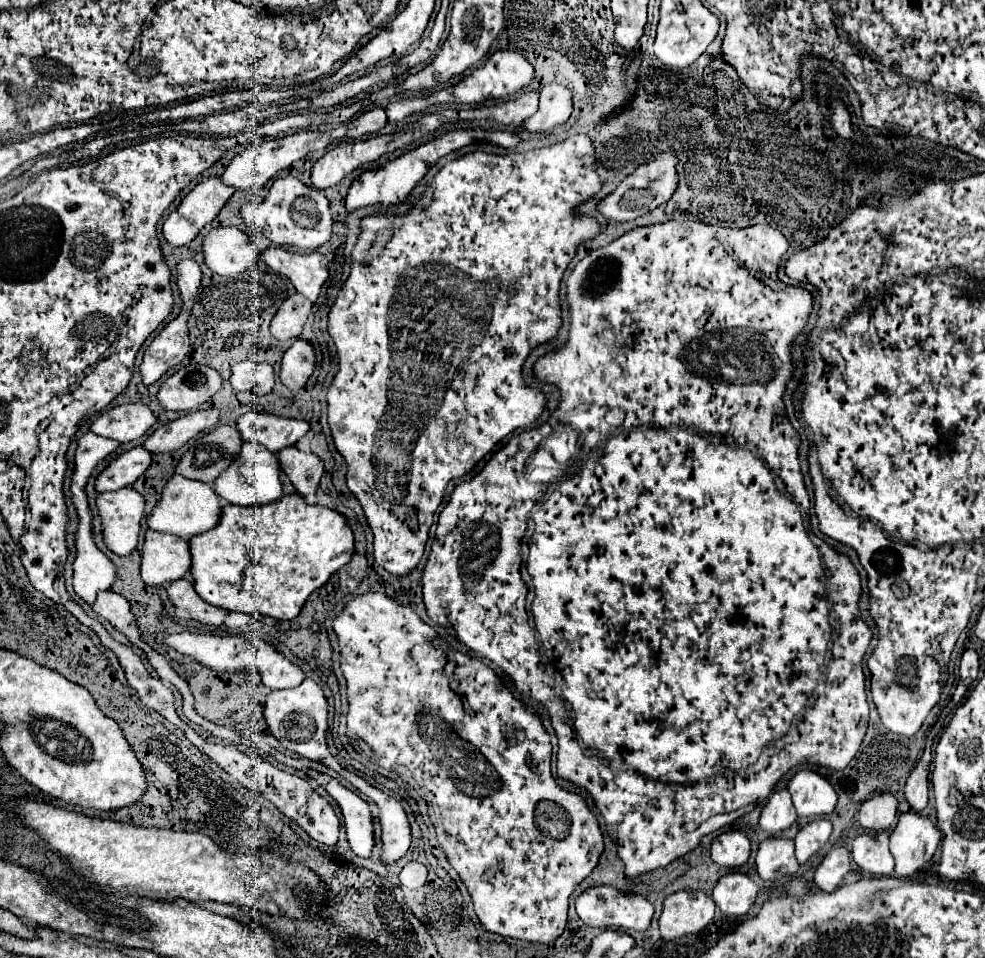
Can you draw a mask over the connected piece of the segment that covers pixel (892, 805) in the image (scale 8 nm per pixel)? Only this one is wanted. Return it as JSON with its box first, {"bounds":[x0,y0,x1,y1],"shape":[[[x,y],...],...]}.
{"bounds":[858,794,896,832],"shape":[[[890,794],[874,796],[860,808],[858,822],[866,832],[888,832],[896,822],[896,798]]]}

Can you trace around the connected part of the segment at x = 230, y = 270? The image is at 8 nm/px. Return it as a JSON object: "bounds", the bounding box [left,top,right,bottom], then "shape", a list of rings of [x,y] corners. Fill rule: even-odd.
{"bounds":[204,226,262,276],"shape":[[[228,226],[228,228],[212,228],[206,238],[204,238],[204,262],[206,266],[220,274],[220,276],[238,276],[242,274],[244,270],[248,270],[260,256],[262,252],[252,244],[250,236],[234,226]]]}

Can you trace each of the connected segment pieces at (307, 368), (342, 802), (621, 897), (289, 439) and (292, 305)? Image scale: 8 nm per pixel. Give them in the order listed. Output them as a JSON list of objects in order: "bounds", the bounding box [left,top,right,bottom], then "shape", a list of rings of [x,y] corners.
[{"bounds":[280,340,316,390],"shape":[[[296,340],[282,358],[280,380],[288,390],[302,390],[316,366],[316,352],[312,342]]]},{"bounds":[304,768,376,858],"shape":[[[306,768],[304,772],[312,776],[314,780],[318,780],[318,784],[324,786],[328,794],[338,802],[344,816],[346,834],[348,834],[352,852],[360,858],[370,858],[376,842],[374,842],[374,824],[372,824],[368,802],[364,802],[356,792],[348,790],[346,786],[342,786],[336,778],[328,774],[320,774],[312,768]]]},{"bounds":[576,886,654,930],"shape":[[[596,886],[588,888],[576,898],[576,912],[580,920],[590,928],[628,928],[628,930],[646,930],[650,926],[654,906],[636,894],[622,894],[610,886]]]},{"bounds":[236,414,310,454],"shape":[[[248,414],[236,420],[236,428],[244,440],[258,442],[274,454],[286,446],[294,446],[310,430],[310,424],[306,420],[290,420],[274,414],[256,414],[252,426],[252,436],[248,436]]]},{"bounds":[270,294,312,342],"shape":[[[294,294],[286,298],[270,322],[272,336],[280,342],[298,338],[310,312],[312,312],[312,302],[306,296]]]}]

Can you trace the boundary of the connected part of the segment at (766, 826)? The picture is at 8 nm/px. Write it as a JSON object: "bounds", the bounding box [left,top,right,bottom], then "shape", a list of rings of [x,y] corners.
{"bounds":[760,790,796,834],"shape":[[[788,790],[774,792],[760,814],[760,828],[776,834],[788,830],[794,822],[796,822],[796,810],[790,800],[790,792]]]}

